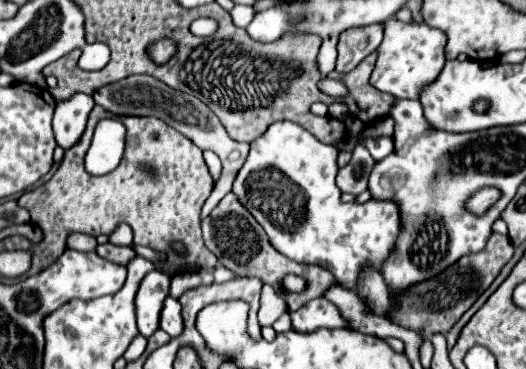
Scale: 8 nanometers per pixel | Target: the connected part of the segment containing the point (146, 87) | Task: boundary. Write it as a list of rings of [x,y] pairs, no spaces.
[[[129,76],[121,82],[113,82],[109,86],[103,86],[95,92],[95,102],[99,106],[105,106],[109,112],[117,114],[119,116],[157,116],[161,118],[163,122],[167,122],[171,128],[179,130],[181,134],[185,134],[191,142],[195,142],[199,148],[203,150],[213,150],[221,164],[223,164],[223,170],[221,170],[221,176],[219,180],[215,182],[215,190],[211,192],[211,196],[205,200],[203,204],[203,210],[201,210],[201,220],[207,218],[211,214],[211,210],[217,206],[217,202],[231,192],[231,182],[233,182],[233,176],[235,172],[241,168],[241,164],[245,162],[245,156],[249,152],[249,144],[243,144],[243,142],[235,142],[235,140],[229,140],[225,128],[221,128],[221,122],[217,120],[217,116],[209,110],[207,104],[203,104],[201,100],[197,100],[195,96],[189,96],[189,94],[183,94],[183,92],[177,92],[173,90],[171,86],[159,82],[157,78],[153,76]]]

